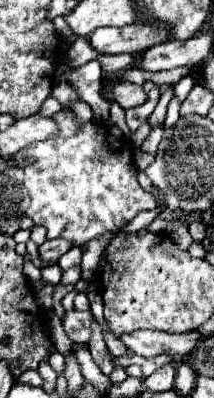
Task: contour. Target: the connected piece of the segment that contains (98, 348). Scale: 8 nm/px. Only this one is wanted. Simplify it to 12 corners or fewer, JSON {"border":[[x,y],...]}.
{"border":[[94,317],[88,348],[105,375],[114,369],[112,356]]}

